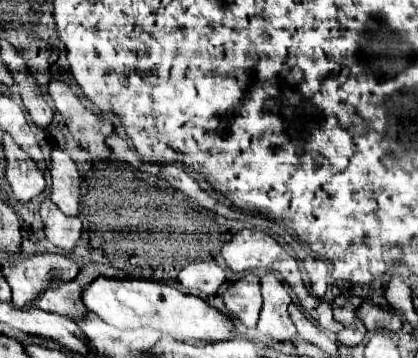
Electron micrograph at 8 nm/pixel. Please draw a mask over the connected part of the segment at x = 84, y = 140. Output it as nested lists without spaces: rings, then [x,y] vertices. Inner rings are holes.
[[[53,79],[49,83],[49,95],[53,97],[55,109],[63,117],[63,123],[67,125],[67,129],[73,135],[73,139],[77,141],[77,145],[87,149],[93,159],[109,161],[111,153],[109,153],[105,139],[113,133],[111,123],[103,123],[101,117],[97,117],[89,109],[85,109],[81,105],[79,97],[63,81]]]

